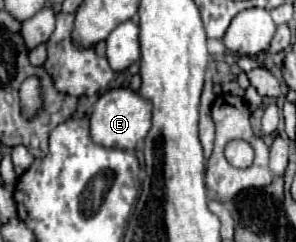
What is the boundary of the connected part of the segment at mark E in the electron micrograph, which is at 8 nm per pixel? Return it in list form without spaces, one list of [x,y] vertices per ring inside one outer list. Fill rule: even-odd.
[[[126,87],[108,89],[92,105],[92,115],[90,115],[92,141],[96,141],[96,145],[104,145],[104,147],[136,149],[144,141],[144,137],[150,129],[150,115],[152,115],[150,101],[142,99],[132,89],[126,89]]]

